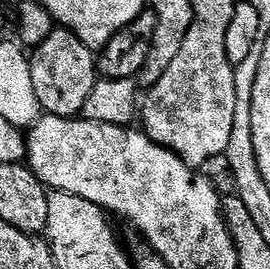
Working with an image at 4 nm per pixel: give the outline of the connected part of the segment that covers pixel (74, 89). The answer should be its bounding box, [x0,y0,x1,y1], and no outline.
[29,28,99,119]

